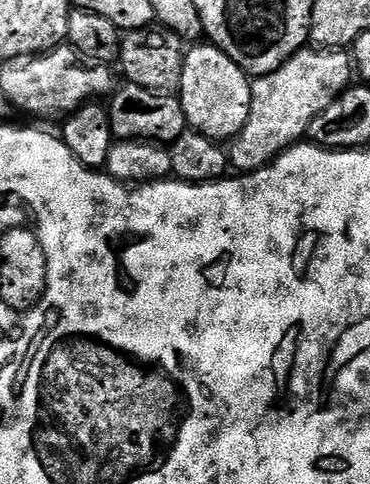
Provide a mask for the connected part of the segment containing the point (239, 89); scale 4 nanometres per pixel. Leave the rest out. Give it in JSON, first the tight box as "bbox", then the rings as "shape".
{"bbox":[179,44,252,144],"shape":[[[197,44],[186,49],[179,97],[186,123],[197,133],[218,144],[225,144],[236,138],[239,132],[243,132],[247,116],[251,116],[252,91],[250,75],[241,70],[239,64],[235,64],[235,60],[228,58],[219,47]]]}

